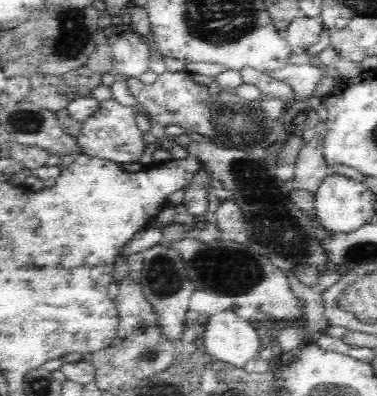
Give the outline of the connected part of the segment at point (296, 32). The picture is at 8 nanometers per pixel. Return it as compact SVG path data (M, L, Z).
M299 16L288 24L284 32L285 39L293 52L307 52L317 42L323 25L320 16Z

